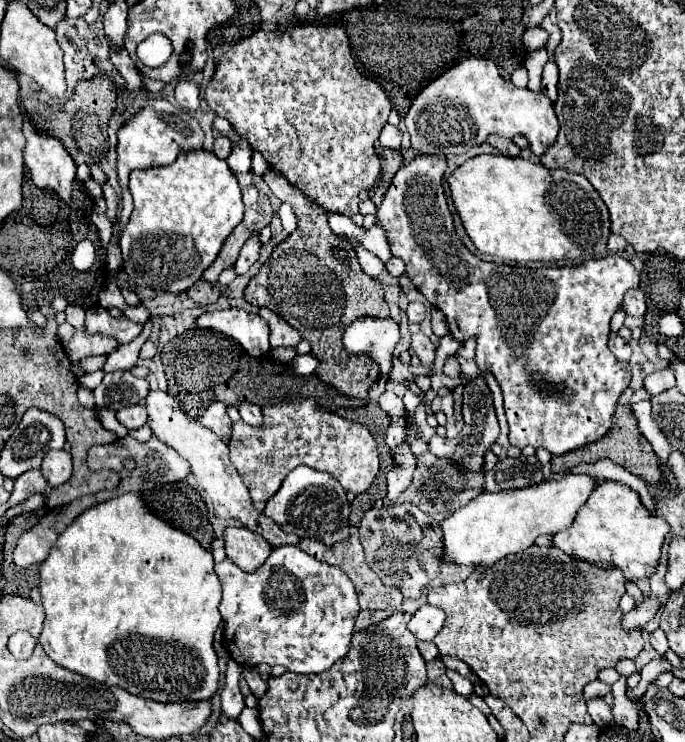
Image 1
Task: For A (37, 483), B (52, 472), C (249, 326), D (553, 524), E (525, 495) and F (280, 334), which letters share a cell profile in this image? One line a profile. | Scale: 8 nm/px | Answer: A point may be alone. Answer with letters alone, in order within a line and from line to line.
A
B
C
D E
F

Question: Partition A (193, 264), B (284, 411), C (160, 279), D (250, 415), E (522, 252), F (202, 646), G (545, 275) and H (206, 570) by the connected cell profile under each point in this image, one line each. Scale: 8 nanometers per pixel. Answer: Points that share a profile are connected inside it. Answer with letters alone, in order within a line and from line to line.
A C
B
D
E
F H
G

